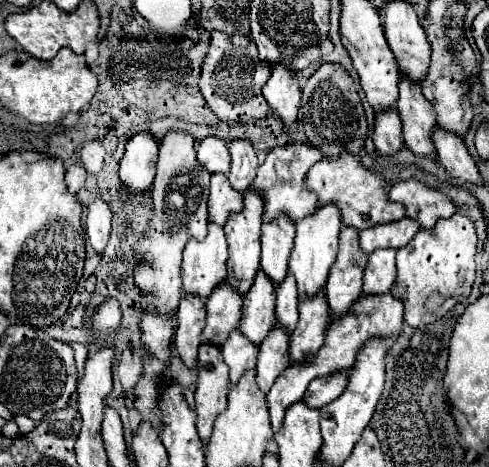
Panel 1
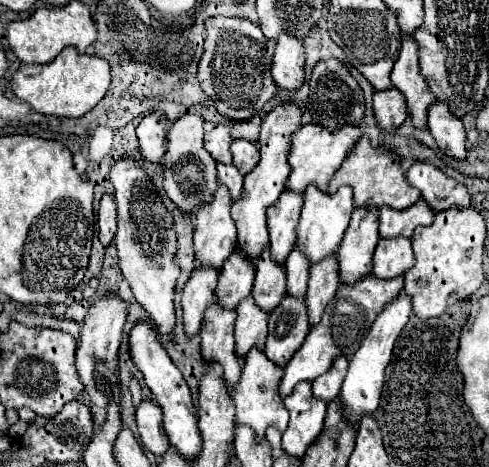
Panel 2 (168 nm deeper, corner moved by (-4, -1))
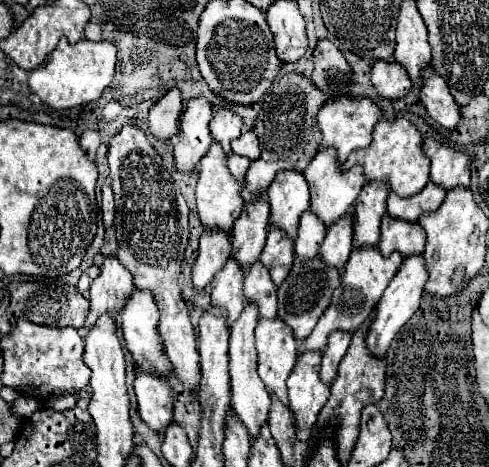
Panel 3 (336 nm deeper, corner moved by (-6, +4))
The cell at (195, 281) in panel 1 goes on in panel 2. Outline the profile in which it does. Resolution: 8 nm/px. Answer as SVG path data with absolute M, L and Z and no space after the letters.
M222 184L210 204L196 212L194 252L200 266L220 270L236 250L236 226L230 216L230 194Z

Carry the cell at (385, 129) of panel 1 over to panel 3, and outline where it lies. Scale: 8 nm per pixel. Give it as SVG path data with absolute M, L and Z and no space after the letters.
M376 59L372 63L372 85L378 89L382 97L398 99L404 97L412 89L412 81L406 69L398 61Z

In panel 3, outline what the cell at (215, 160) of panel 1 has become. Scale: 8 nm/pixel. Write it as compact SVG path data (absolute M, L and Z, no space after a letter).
M222 105L216 109L214 119L210 123L210 131L214 141L218 141L226 153L230 153L230 141L242 135L242 117L238 113L234 113L230 107Z

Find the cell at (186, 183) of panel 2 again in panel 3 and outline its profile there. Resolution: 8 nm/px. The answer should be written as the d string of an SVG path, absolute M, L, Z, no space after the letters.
M204 97L186 101L186 109L180 117L178 143L174 145L174 161L180 173L192 173L198 161L212 145L208 123L212 121L212 105Z

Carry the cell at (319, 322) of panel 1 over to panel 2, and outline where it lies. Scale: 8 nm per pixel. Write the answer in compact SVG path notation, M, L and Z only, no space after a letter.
M330 256L330 260L322 260L322 264L314 264L314 268L310 268L306 306L308 306L308 320L312 328L320 324L324 308L328 300L334 298L338 284L340 284L340 278L338 278L336 256Z

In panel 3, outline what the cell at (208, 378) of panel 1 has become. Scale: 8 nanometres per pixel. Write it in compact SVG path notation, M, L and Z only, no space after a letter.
M230 257L222 271L210 283L212 305L224 307L228 311L228 323L234 323L240 317L240 311L244 309L246 303L246 297L242 293L244 277L246 277L244 269L236 263L236 259Z

